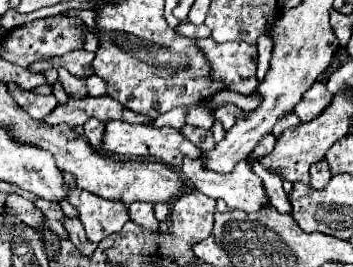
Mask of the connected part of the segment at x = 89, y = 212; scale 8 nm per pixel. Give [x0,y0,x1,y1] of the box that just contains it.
[64,174,128,243]

